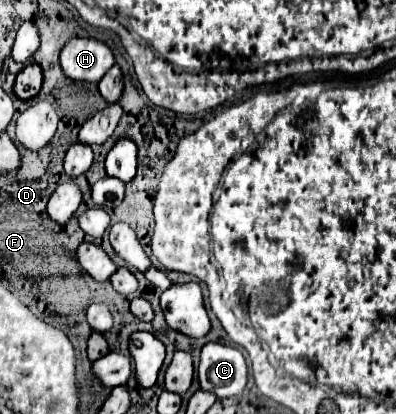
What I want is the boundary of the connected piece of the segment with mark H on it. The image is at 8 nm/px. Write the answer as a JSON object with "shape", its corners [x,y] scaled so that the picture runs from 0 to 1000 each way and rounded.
{"shape":[[[179,92],[154,121],[154,164],[184,193],[250,198],[285,155],[280,116],[245,92]]]}

